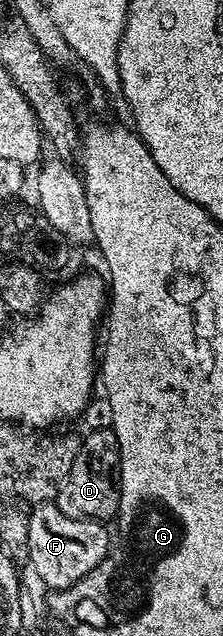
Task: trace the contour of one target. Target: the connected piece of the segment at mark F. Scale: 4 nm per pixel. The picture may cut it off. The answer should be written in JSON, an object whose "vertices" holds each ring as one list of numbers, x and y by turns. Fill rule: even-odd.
{"vertices":[[56,504,34,506,28,511,29,531,25,537,29,546,29,562,37,573,37,578,50,591,62,590,83,580,91,568,95,568,110,557,109,534,99,522,89,522,86,518,72,518,63,513]]}

